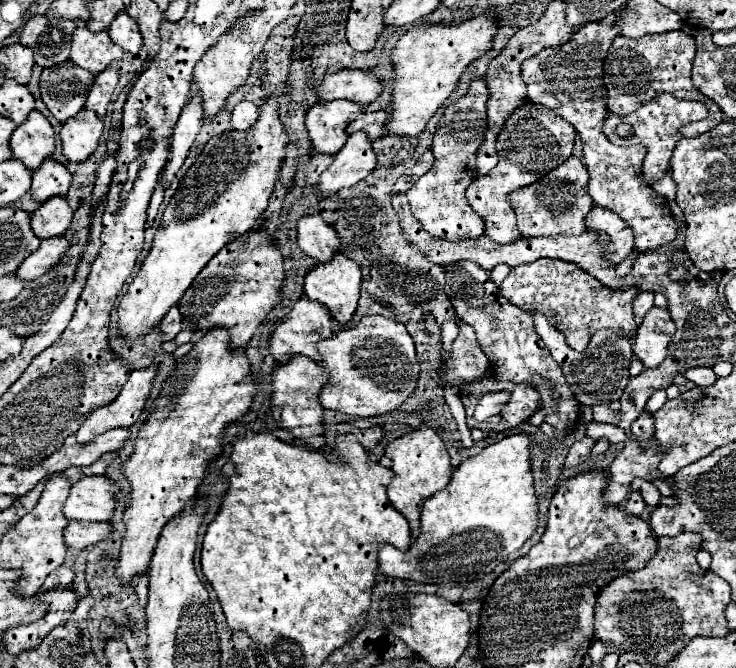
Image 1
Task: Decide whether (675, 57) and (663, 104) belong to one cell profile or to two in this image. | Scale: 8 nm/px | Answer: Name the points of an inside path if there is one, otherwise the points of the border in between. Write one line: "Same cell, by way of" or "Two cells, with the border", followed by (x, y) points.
Two cells, with the border (628, 116), (637, 111), (645, 102), (651, 101), (656, 98), (656, 95), (665, 92), (671, 93), (678, 99), (702, 101), (702, 103), (705, 103)

